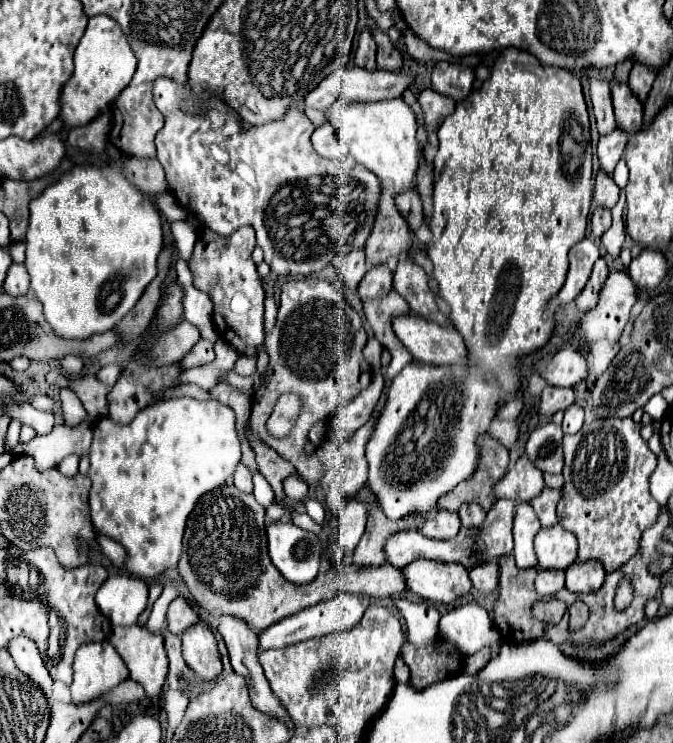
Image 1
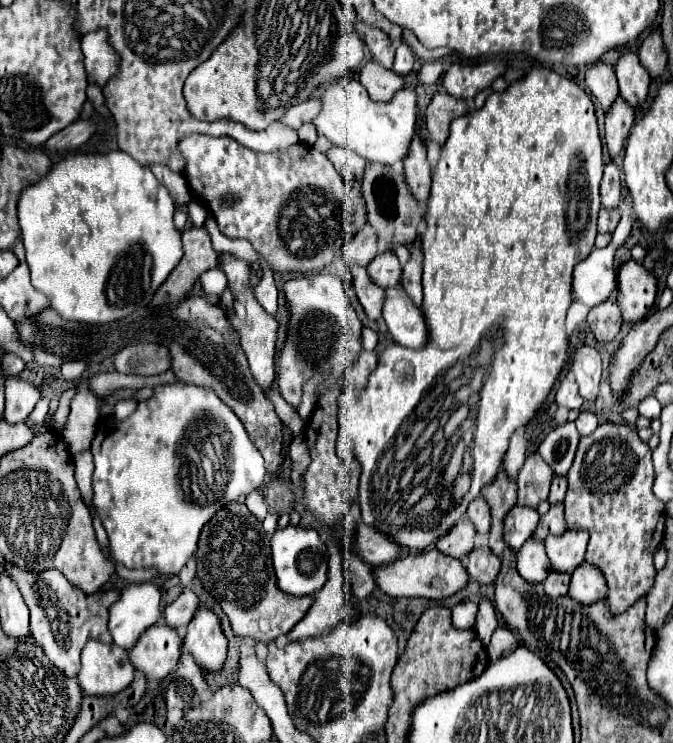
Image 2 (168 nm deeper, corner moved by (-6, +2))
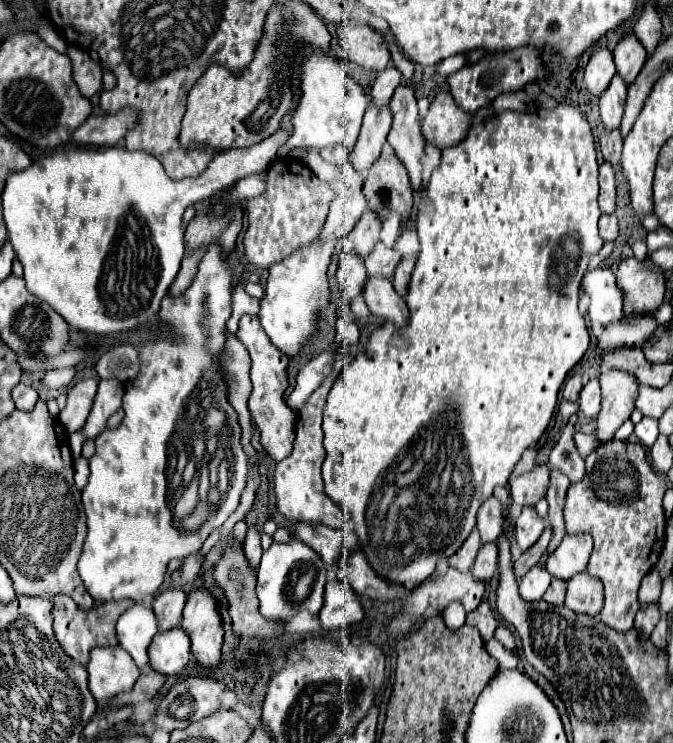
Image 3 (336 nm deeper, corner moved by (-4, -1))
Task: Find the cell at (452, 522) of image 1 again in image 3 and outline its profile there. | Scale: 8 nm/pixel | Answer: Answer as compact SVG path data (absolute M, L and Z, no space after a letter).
M474 530L474 532L468 536L468 540L462 544L460 552L456 552L456 554L448 560L448 564L450 564L452 568L460 570L460 572L468 572L468 570L472 568L474 560L476 560L478 550L480 550L480 536L478 536L478 530Z

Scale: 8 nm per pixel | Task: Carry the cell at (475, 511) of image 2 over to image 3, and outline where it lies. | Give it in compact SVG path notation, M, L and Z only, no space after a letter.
M488 498L486 504L478 510L478 530L482 536L482 542L496 542L498 536L506 530L506 518L504 518L504 506L498 498Z

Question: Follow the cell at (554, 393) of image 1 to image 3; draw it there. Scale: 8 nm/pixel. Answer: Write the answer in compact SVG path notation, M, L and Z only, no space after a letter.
M572 376L572 378L566 382L566 386L564 386L564 390L562 390L562 396L564 396L564 400L574 402L574 400L578 400L580 390L582 390L582 376Z

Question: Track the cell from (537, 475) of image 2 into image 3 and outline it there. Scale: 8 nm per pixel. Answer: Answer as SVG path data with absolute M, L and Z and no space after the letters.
M544 464L536 466L532 472L520 474L518 478L510 480L510 494L512 502L518 506L534 506L538 500L546 496L550 472Z

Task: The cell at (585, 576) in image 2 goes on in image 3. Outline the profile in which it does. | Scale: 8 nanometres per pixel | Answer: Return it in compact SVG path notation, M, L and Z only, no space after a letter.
M586 572L568 580L566 606L572 612L596 616L602 610L602 582Z

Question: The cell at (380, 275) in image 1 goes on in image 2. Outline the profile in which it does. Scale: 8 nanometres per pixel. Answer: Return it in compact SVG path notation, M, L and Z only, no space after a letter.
M384 251L384 253L376 255L376 259L368 265L368 275L378 287L390 289L400 283L402 267L392 251Z

